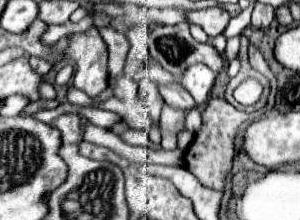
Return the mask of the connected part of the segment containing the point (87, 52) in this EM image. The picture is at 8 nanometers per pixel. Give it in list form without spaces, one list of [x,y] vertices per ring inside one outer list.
[[[88,28],[86,32],[74,34],[68,50],[64,50],[64,54],[58,56],[58,60],[62,58],[76,60],[72,84],[78,90],[84,90],[90,98],[98,96],[108,86],[108,50],[96,28]]]

